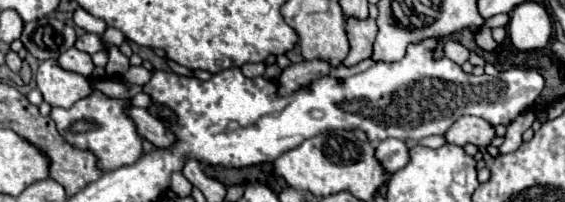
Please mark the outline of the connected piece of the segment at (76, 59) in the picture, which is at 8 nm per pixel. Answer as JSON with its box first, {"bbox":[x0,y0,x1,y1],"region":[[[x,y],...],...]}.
{"bbox":[56,47,94,77],"region":[[[76,47],[68,49],[66,53],[62,53],[62,55],[56,59],[56,63],[58,63],[62,69],[72,71],[72,73],[78,73],[78,75],[82,75],[82,77],[92,77],[92,71],[94,71],[94,63],[92,63],[90,55],[78,51]]]}

